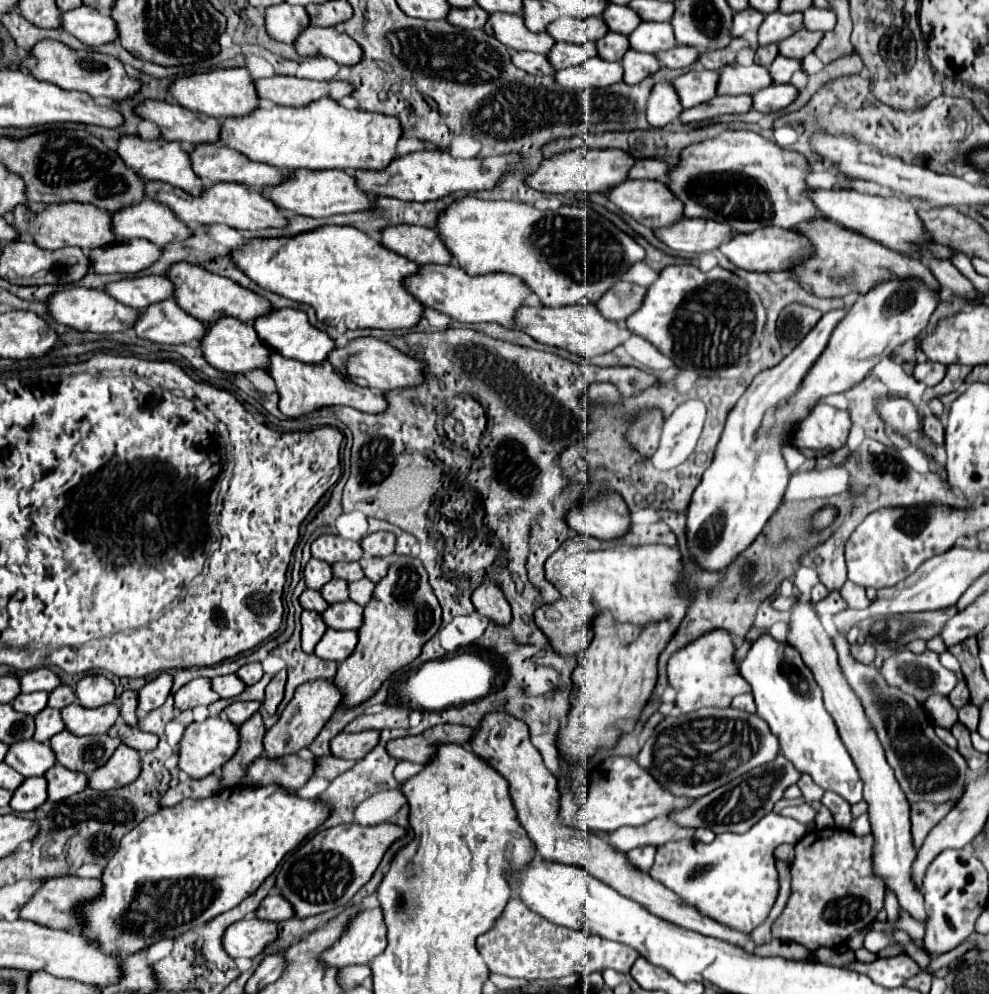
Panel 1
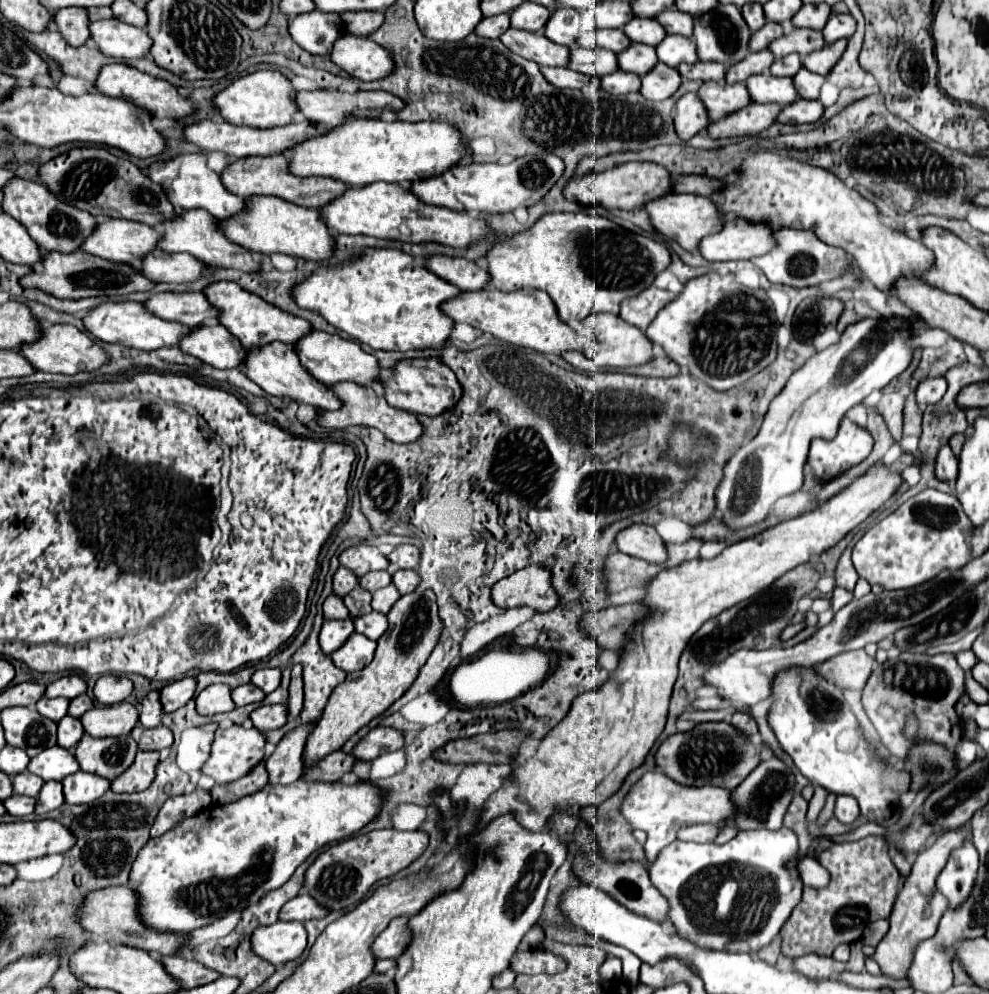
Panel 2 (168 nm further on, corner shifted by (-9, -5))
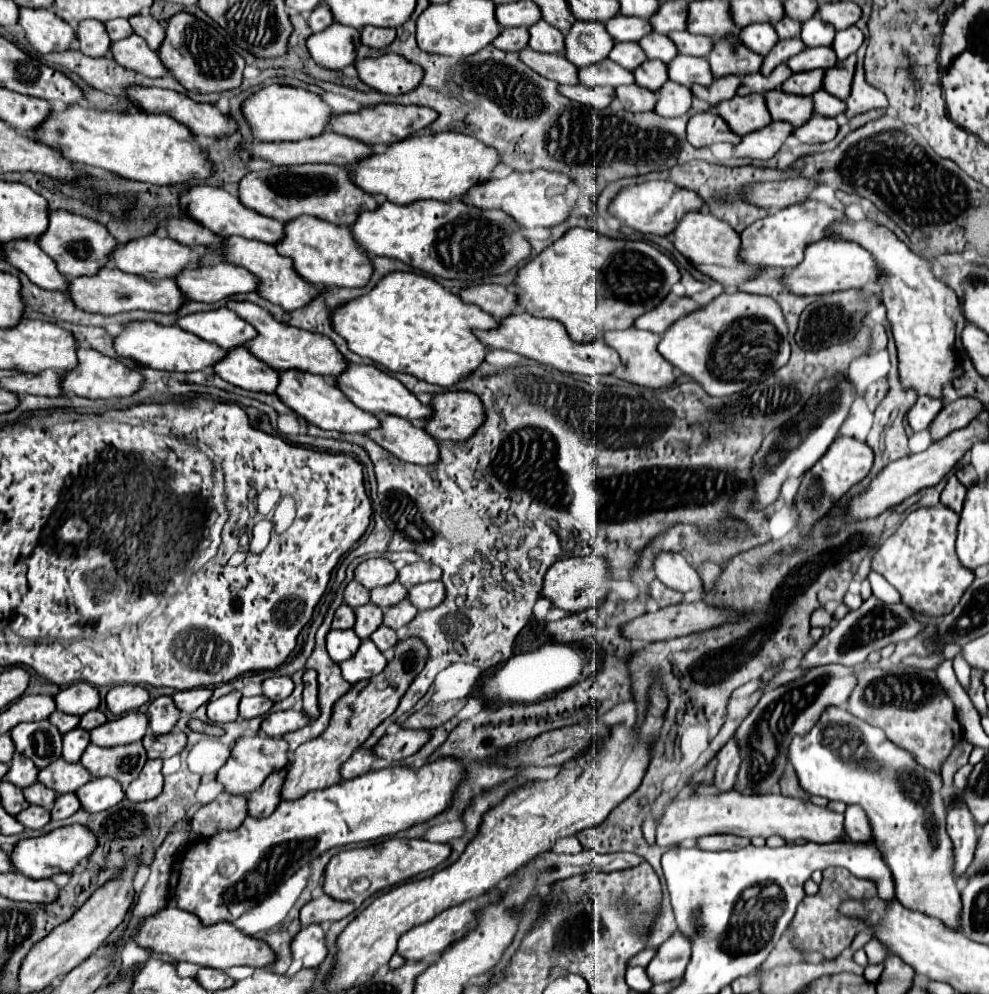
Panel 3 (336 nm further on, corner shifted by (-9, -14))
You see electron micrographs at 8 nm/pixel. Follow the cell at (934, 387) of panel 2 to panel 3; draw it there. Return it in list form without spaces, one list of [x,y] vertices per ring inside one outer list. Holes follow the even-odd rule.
[[[918,397],[914,407],[908,411],[908,425],[916,433],[922,429],[928,429],[940,409],[942,409],[942,401],[930,399],[930,397]]]

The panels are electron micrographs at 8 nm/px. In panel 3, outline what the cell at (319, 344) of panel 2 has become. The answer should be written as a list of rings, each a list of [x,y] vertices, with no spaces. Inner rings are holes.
[[[350,363],[348,369],[340,375],[340,379],[336,381],[336,385],[340,387],[342,393],[346,393],[346,397],[356,403],[360,409],[368,411],[368,413],[388,413],[388,415],[396,415],[396,417],[404,417],[410,421],[428,421],[432,415],[432,407],[422,405],[414,393],[410,393],[398,379],[394,379],[392,375],[380,371],[374,365],[356,365]]]

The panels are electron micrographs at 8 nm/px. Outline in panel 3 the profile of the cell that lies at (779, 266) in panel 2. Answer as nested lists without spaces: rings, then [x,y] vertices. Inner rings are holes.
[[[822,239],[806,247],[802,265],[786,273],[784,283],[798,295],[826,295],[852,287],[864,287],[866,283],[878,283],[880,275],[876,259],[862,245],[844,239]]]

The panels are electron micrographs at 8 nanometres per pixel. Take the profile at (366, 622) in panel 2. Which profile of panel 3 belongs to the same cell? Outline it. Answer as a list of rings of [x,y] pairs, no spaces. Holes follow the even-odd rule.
[[[384,625],[378,627],[370,639],[376,643],[376,647],[378,647],[380,651],[386,651],[386,649],[390,649],[390,647],[394,647],[394,645],[398,643],[396,631],[390,629],[390,627],[384,627]]]

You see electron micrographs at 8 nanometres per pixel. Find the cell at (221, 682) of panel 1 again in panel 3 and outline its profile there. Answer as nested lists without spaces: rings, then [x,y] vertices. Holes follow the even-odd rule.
[[[264,695],[258,697],[242,697],[240,701],[240,717],[242,719],[254,719],[254,717],[262,717],[272,709],[274,701],[270,701]]]

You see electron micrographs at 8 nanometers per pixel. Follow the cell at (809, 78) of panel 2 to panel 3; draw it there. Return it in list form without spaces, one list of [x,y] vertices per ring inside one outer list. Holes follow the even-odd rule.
[[[818,91],[818,95],[814,95],[814,103],[816,103],[816,113],[824,117],[838,117],[846,113],[846,103],[834,99],[832,95],[826,95],[826,91]]]

